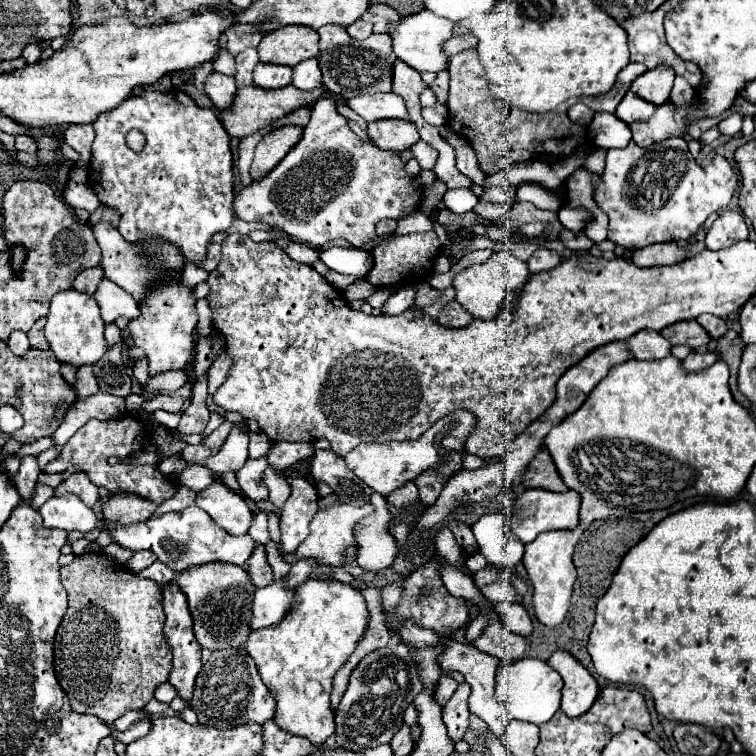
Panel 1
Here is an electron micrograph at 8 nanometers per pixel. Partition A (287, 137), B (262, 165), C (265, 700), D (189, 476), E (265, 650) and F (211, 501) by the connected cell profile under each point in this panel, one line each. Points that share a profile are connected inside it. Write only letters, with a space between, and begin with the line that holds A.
A B
C
D
E
F

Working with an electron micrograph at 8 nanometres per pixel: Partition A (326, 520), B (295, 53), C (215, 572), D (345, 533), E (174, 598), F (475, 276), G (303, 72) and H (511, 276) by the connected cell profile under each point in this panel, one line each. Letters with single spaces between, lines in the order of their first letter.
A D
B
C
E
F H
G

